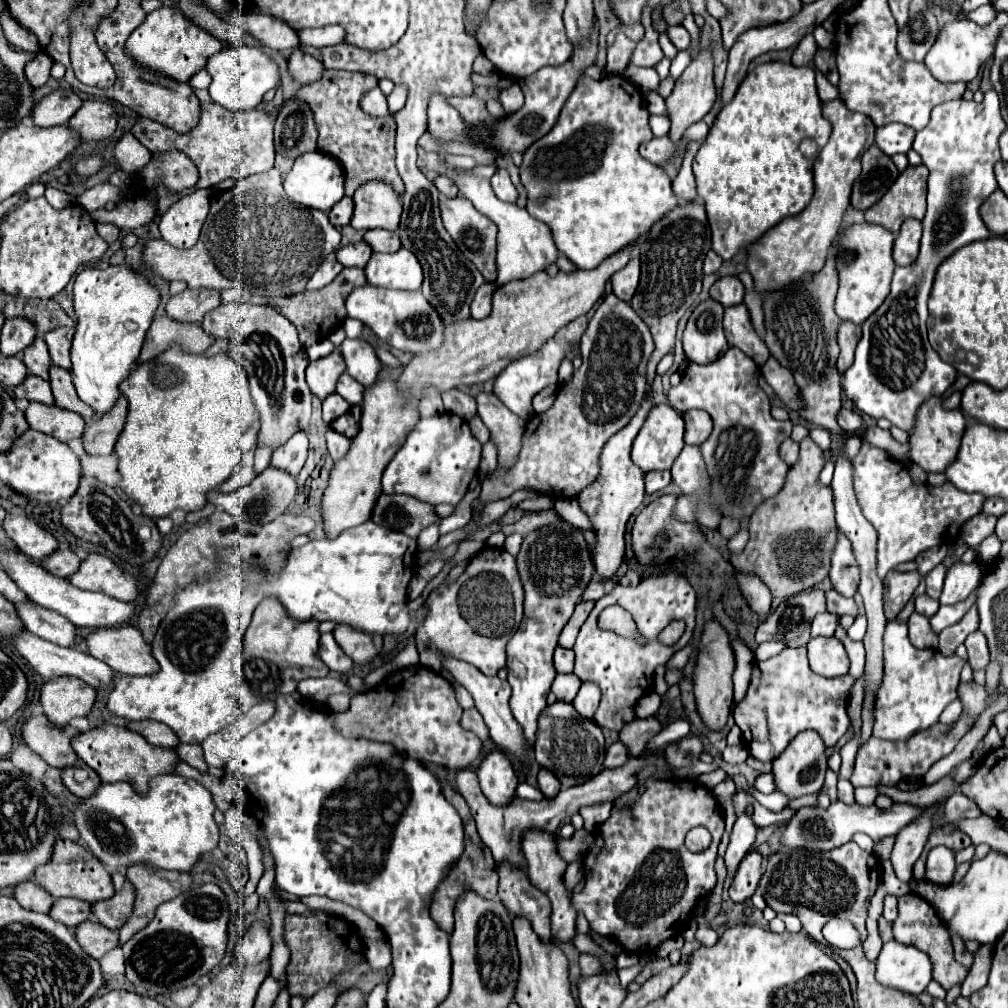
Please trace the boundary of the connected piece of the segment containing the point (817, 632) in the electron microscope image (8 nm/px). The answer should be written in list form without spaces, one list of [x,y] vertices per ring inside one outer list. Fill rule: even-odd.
[[[824,612],[814,618],[812,622],[812,636],[834,636],[838,628],[838,616]]]

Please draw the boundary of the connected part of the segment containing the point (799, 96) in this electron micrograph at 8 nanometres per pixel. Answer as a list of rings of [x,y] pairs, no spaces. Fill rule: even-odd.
[[[766,62],[742,80],[694,158],[698,196],[704,200],[712,230],[712,250],[732,258],[740,248],[756,244],[782,218],[808,206],[814,194],[812,166],[831,130],[822,116],[812,68]],[[808,144],[812,150],[806,152]]]

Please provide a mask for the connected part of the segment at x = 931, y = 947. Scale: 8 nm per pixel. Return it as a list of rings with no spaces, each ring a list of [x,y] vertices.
[[[912,892],[900,896],[898,898],[898,918],[894,920],[892,930],[894,930],[894,940],[898,940],[900,944],[916,946],[918,950],[928,954],[928,958],[932,960],[932,980],[936,980],[942,988],[950,990],[956,982],[962,982],[966,978],[968,970],[954,960],[954,950],[952,950],[948,930],[944,928],[942,920],[936,916],[936,910],[924,898],[916,896]]]

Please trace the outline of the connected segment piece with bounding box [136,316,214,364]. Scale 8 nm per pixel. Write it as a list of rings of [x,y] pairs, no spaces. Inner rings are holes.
[[[160,316],[152,320],[152,326],[146,334],[146,340],[136,364],[154,360],[174,344],[178,344],[188,354],[202,354],[212,342],[214,338],[208,336],[200,328],[200,324],[180,324],[168,316]]]

